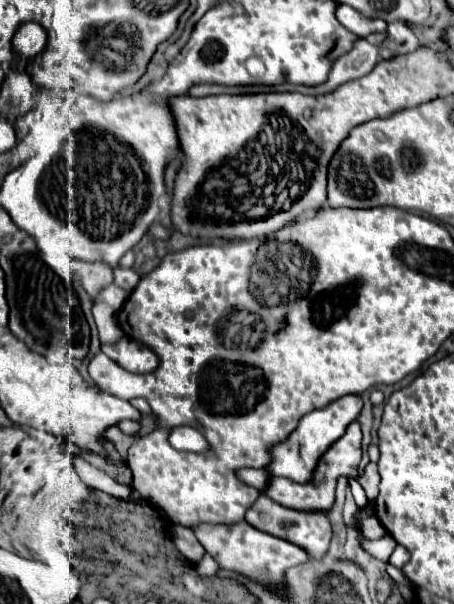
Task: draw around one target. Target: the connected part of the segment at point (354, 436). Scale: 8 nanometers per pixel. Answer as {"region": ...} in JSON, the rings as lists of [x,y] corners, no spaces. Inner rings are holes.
{"region":[[[352,422],[346,430],[346,434],[336,440],[326,452],[324,456],[320,458],[316,470],[314,470],[314,476],[310,482],[306,484],[298,484],[298,482],[292,482],[290,478],[276,478],[276,476],[270,476],[268,484],[266,484],[266,490],[264,494],[268,498],[272,498],[274,502],[286,506],[286,508],[294,508],[294,510],[324,510],[328,512],[330,506],[334,504],[334,490],[336,490],[336,480],[340,476],[348,476],[348,478],[354,478],[358,472],[358,464],[360,464],[360,442],[362,442],[362,432],[360,432],[360,424],[358,422]]]}

